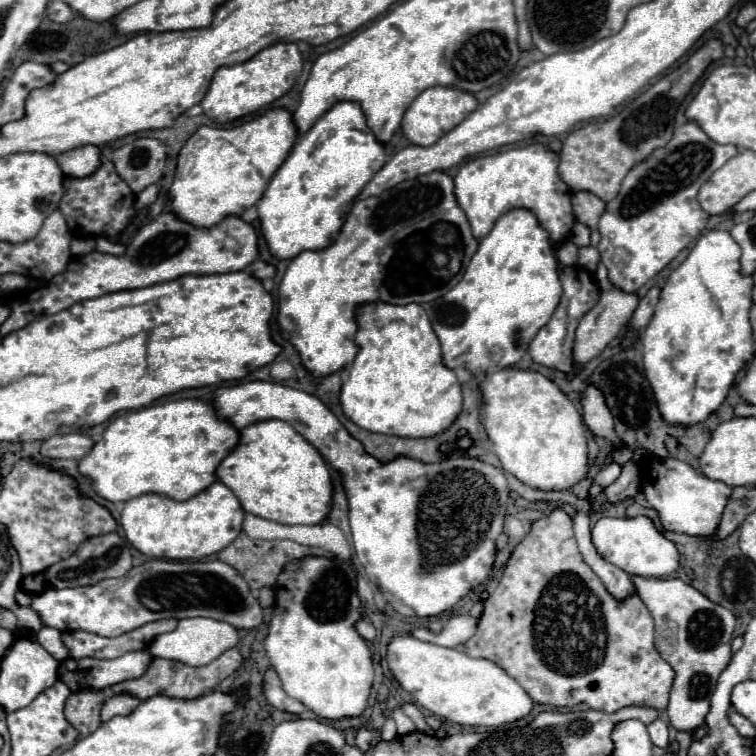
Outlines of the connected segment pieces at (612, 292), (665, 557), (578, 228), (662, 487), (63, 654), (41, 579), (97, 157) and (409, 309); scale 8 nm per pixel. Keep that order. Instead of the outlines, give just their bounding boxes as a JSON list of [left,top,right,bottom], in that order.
[[573,263,639,363],[591,517,679,577],[571,223,589,247],[641,455,731,537],[37,627,69,661],[21,573,45,595],[57,145,101,179],[341,303,463,437]]

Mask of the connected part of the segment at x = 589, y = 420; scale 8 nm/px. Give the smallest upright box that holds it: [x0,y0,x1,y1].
[581,385,617,441]

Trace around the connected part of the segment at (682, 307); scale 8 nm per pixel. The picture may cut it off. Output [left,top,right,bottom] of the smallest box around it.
[641,231,755,425]

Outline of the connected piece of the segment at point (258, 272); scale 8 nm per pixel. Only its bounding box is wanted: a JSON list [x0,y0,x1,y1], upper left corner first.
[251,259,275,279]

